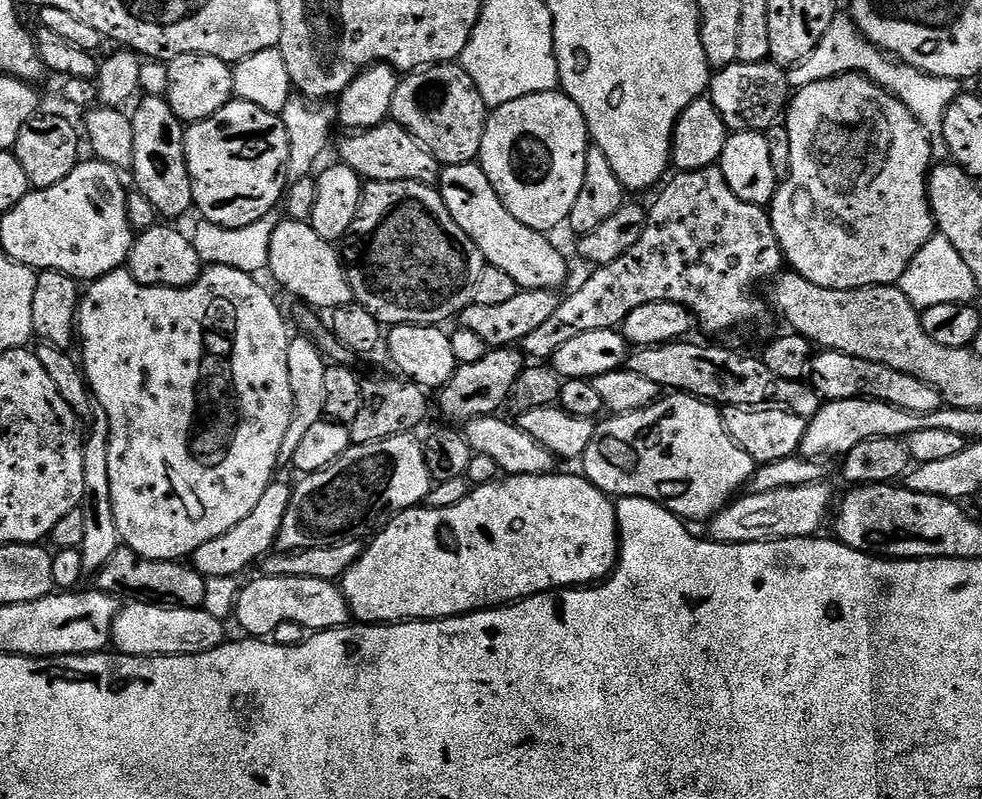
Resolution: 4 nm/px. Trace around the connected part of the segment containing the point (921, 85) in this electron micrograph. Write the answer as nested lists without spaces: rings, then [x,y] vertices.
[[[837,14],[834,22],[830,22],[830,30],[822,34],[822,42],[814,46],[814,50],[803,62],[794,68],[787,69],[788,87],[795,90],[805,88],[814,82],[822,82],[826,78],[841,76],[847,72],[859,72],[868,80],[873,80],[878,86],[882,86],[892,96],[896,96],[918,118],[922,130],[930,138],[933,149],[946,149],[946,138],[944,137],[944,119],[950,102],[961,95],[962,84],[959,80],[931,76],[922,70],[918,70],[909,64],[903,64],[875,48],[866,37],[858,30],[858,26],[852,21],[851,15]]]

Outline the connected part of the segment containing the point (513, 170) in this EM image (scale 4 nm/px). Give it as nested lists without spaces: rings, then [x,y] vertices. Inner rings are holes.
[[[564,91],[539,92],[526,98],[514,98],[500,108],[491,109],[488,125],[482,138],[478,163],[480,169],[490,178],[490,186],[498,194],[502,206],[526,226],[548,234],[551,228],[563,225],[578,193],[582,190],[582,178],[586,178],[586,154],[590,147],[590,137],[586,118],[578,106]]]

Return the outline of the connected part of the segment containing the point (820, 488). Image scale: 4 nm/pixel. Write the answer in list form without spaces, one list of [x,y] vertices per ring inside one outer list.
[[[821,482],[769,492],[755,492],[747,494],[748,496],[741,495],[711,517],[707,525],[707,535],[718,544],[753,544],[773,538],[789,540],[816,536],[824,524],[824,519],[827,516],[829,519],[834,508],[834,496],[832,500],[832,492],[826,485],[827,483]]]

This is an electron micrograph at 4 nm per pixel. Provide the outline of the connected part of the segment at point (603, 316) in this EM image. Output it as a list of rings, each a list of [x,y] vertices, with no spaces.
[[[719,166],[693,172],[677,171],[675,175],[672,181],[669,179],[655,193],[656,201],[648,208],[648,221],[646,230],[642,230],[642,238],[638,238],[638,242],[634,242],[634,246],[630,246],[622,258],[589,271],[592,273],[568,297],[565,295],[561,299],[554,315],[543,326],[538,326],[538,330],[526,334],[522,351],[529,361],[551,361],[554,353],[565,342],[570,342],[570,338],[586,330],[619,329],[630,310],[638,310],[638,306],[659,300],[673,300],[683,306],[692,313],[698,328],[712,336],[720,336],[731,328],[756,324],[764,315],[769,315],[769,305],[761,293],[760,296],[756,293],[756,284],[771,281],[786,264],[774,234],[771,215],[759,204],[742,202],[742,198],[738,198],[734,190],[726,186],[726,178]]]

